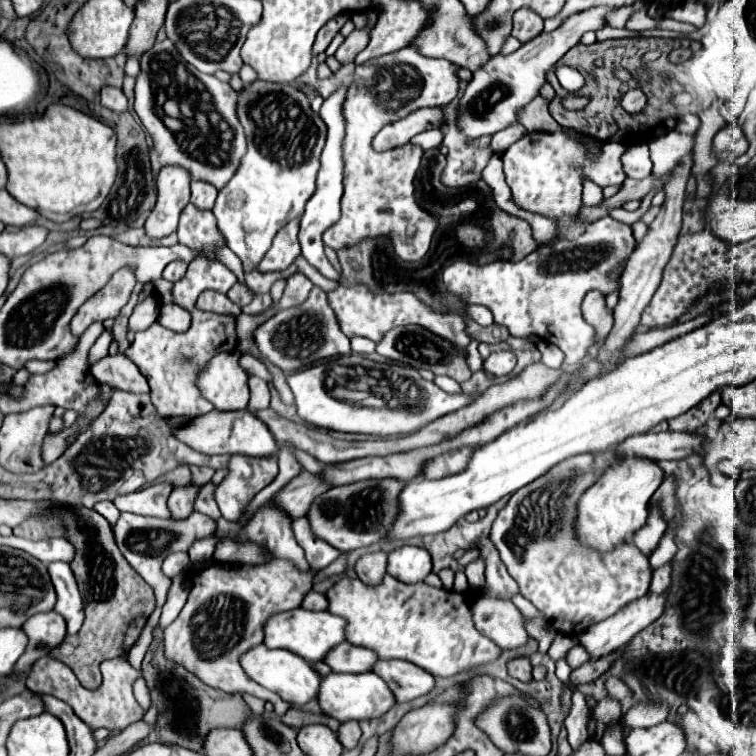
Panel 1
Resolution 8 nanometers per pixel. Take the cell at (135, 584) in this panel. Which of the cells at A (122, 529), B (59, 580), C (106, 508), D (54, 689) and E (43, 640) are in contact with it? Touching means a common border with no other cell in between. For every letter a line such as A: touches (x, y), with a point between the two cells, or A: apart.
A: touches (132, 567)
B: touches (82, 600)
C: touches (103, 517)
D: touches (76, 675)
E: touches (58, 645)

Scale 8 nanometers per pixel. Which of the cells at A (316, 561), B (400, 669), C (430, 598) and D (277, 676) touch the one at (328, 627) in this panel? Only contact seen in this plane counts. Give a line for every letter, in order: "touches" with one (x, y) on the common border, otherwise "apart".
A: apart
B: apart
C: touches (342, 618)
D: touches (288, 650)

